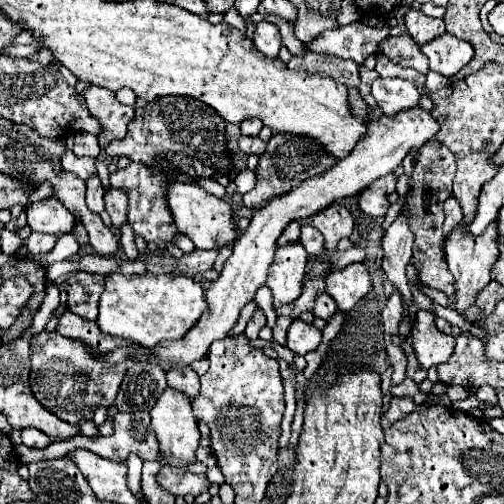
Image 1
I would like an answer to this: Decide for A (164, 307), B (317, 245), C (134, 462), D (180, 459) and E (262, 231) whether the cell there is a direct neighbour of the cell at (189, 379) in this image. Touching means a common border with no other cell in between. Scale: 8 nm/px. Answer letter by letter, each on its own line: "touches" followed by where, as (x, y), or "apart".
A: apart
B: apart
C: apart
D: touches (180, 390)
E: touches (176, 368)

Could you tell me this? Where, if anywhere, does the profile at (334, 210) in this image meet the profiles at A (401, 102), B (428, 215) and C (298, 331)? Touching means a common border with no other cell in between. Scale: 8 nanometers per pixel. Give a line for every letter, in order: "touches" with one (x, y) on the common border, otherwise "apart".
A: apart
B: apart
C: apart

